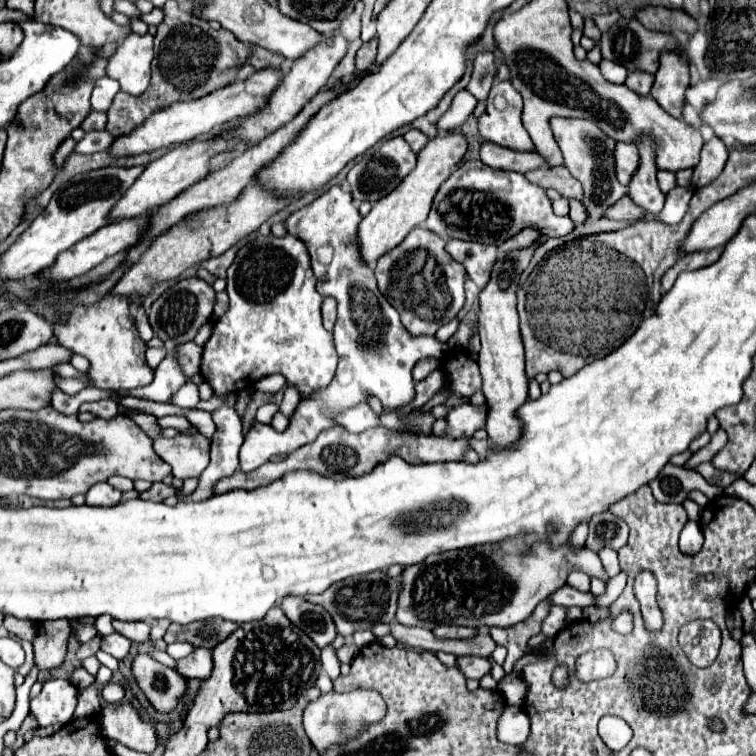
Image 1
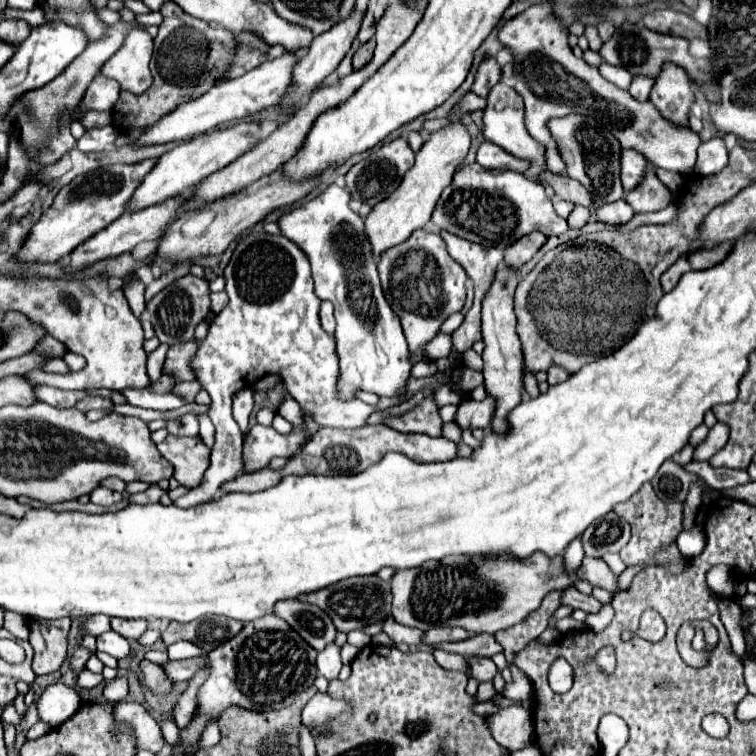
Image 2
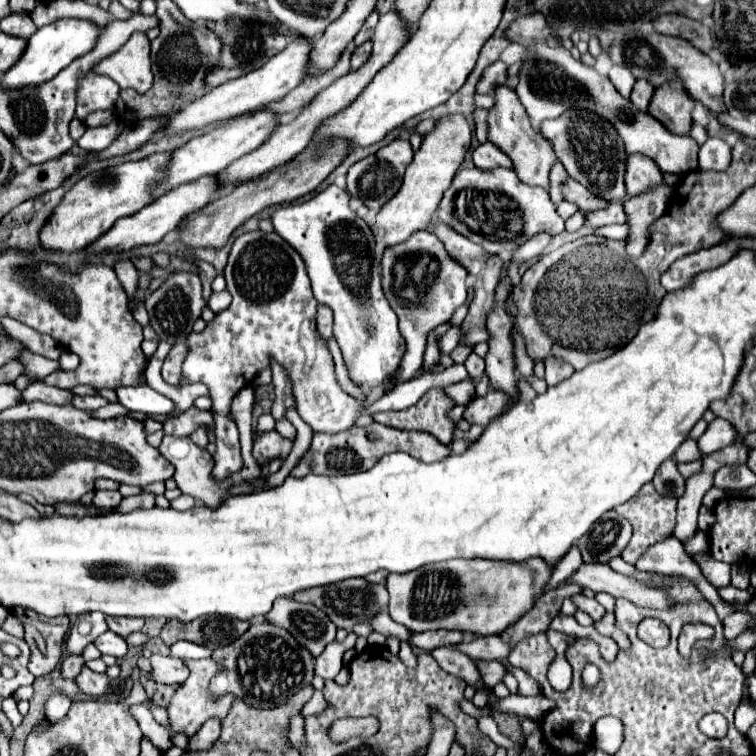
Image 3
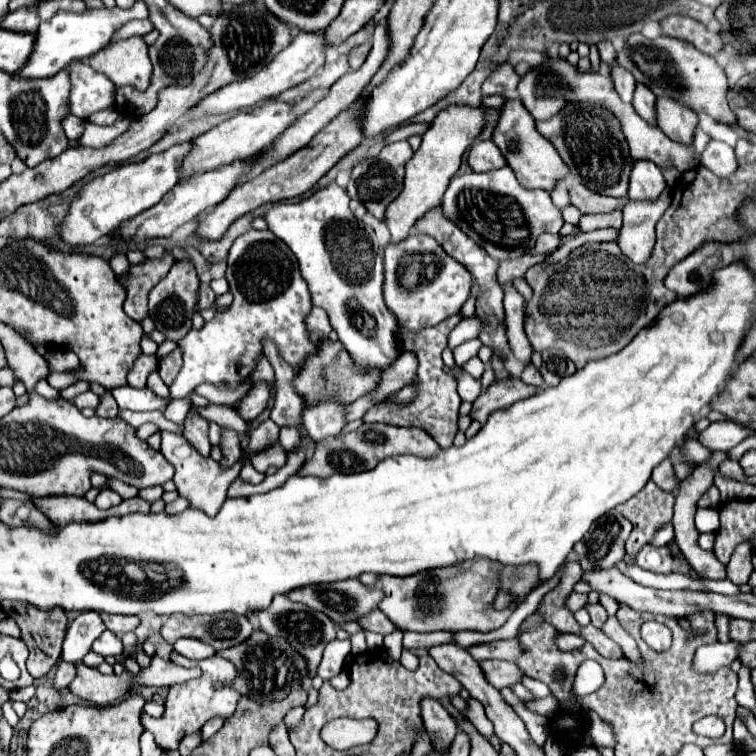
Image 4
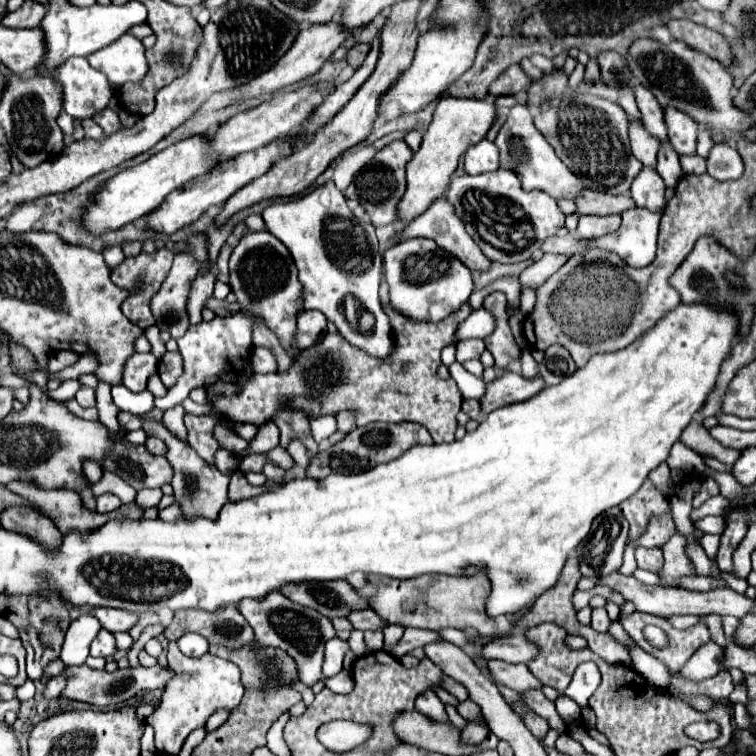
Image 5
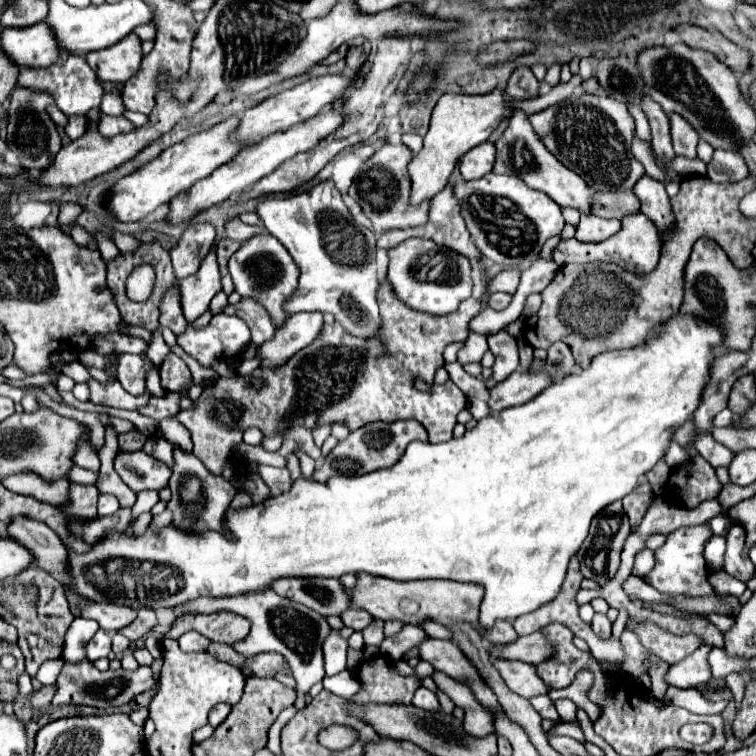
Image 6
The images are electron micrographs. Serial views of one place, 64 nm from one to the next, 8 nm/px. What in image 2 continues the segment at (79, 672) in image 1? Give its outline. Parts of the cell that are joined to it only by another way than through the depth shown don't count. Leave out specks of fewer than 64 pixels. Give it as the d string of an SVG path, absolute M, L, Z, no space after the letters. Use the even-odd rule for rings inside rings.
M82 670L80 674L78 674L78 686L82 686L82 688L94 688L94 686L98 686L98 684L102 684L104 680L102 680L102 674L92 674L90 670Z

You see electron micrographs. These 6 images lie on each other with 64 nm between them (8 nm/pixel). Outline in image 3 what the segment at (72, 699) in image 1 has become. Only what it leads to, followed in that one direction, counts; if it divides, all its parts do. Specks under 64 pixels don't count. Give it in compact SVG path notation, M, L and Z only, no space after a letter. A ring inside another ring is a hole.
M56 690L52 696L46 700L46 720L56 722L58 718L62 720L68 714L68 708L72 706L72 696Z

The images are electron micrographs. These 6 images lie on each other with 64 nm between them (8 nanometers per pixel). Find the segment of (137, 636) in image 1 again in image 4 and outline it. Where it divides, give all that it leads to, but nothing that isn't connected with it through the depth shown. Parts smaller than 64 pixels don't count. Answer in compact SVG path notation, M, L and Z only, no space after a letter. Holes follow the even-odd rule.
M100 614L106 628L114 634L124 634L124 632L134 632L140 624L138 616L120 616L120 614Z

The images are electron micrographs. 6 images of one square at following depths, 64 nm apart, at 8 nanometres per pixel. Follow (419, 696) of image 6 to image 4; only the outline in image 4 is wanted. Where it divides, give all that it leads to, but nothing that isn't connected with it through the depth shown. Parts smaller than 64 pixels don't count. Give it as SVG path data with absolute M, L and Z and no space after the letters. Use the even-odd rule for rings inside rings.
M432 698L422 700L422 718L424 718L424 726L428 728L434 752L446 754L454 736L458 734L456 720L448 712L444 712L438 700Z

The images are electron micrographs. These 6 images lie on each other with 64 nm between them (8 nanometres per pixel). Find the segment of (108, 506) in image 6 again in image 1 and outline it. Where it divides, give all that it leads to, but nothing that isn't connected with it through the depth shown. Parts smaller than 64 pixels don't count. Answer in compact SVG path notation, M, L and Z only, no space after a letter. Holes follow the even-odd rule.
M108 482L94 484L86 492L86 504L90 504L90 506L112 506L112 504L118 504L120 498L122 498L122 492L116 490L114 486L110 486Z

